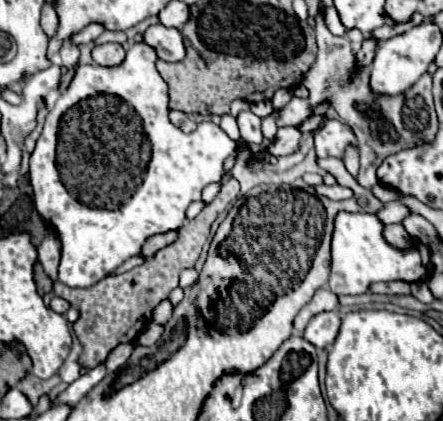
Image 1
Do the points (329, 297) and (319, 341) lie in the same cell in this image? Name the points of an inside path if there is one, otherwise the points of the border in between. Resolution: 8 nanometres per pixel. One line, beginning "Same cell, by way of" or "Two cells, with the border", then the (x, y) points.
Two cells, with the border (302, 335), (304, 333), (304, 330), (307, 328), (309, 321), (315, 315), (318, 315), (323, 311), (341, 311)

